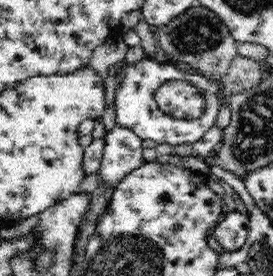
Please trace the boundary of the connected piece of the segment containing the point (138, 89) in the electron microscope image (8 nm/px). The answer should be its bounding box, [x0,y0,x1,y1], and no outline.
[115,57,231,146]

